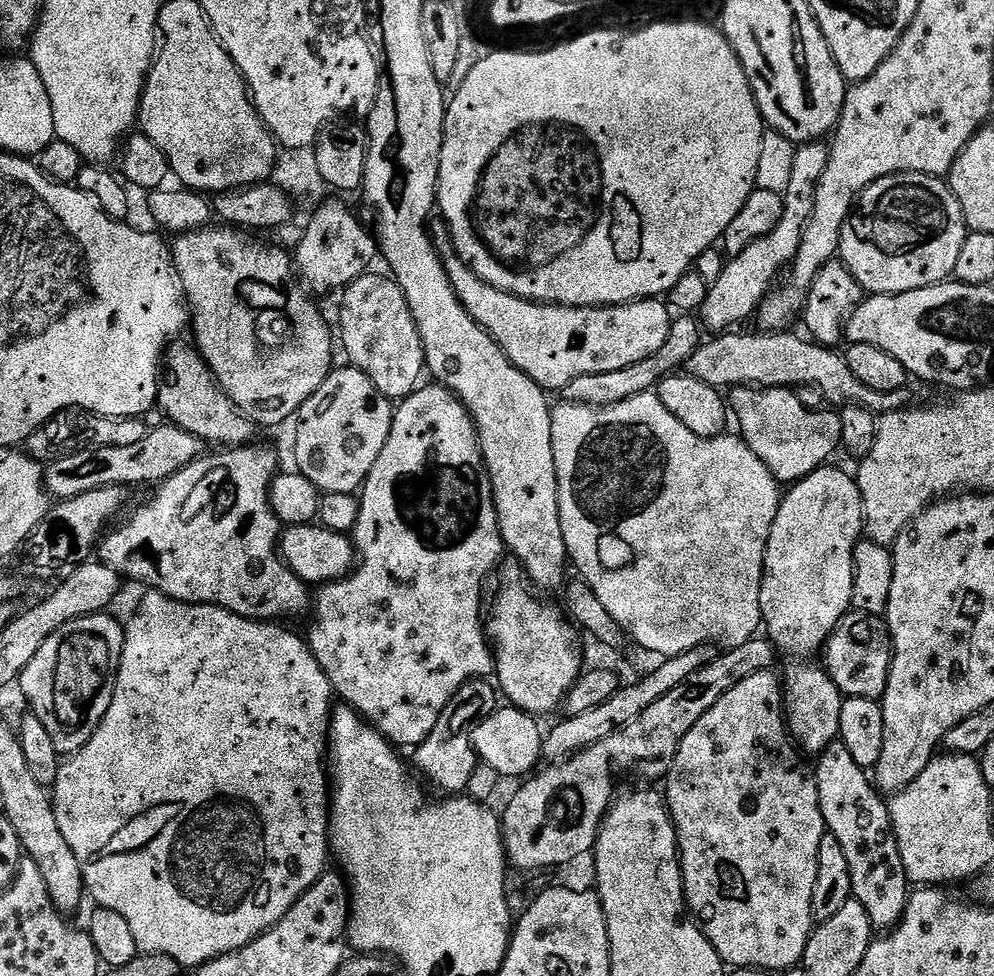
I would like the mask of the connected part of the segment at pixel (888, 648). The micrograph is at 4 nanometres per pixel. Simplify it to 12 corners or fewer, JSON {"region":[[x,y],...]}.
{"region":[[849,611],[822,649],[845,697],[879,701],[892,669],[892,633]]}

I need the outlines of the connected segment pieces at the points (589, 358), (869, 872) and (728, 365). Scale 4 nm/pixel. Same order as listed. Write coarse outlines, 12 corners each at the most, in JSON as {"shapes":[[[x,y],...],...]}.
{"shapes":[[[448,223],[436,252],[462,306],[540,388],[665,344],[663,299],[538,304],[478,278]],[[844,744],[814,775],[824,826],[846,854],[873,929],[910,895],[889,805]],[[729,330],[690,354],[711,388],[822,390],[877,414],[913,403],[870,390],[844,355],[792,330]]]}

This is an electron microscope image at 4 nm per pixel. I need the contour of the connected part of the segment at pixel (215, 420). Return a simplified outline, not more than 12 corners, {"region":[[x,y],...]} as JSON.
{"region":[[173,341],[157,393],[171,423],[216,446],[257,425],[221,390],[199,349]]}

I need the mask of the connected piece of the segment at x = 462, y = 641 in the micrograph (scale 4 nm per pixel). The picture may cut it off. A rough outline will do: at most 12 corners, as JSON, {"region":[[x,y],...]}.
{"region":[[428,382],[306,632],[345,705],[421,744],[494,672],[506,556],[476,424]]}

